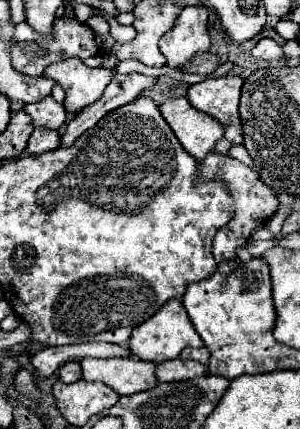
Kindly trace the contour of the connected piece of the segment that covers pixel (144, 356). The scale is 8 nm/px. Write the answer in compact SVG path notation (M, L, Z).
M172 299L156 315L152 315L152 319L146 319L140 327L136 327L136 331L132 331L130 353L132 353L132 357L142 359L142 361L162 363L162 361L178 357L184 347L202 347L202 345L204 343L202 343L200 335L196 333L196 329L192 327L184 305L178 299Z

